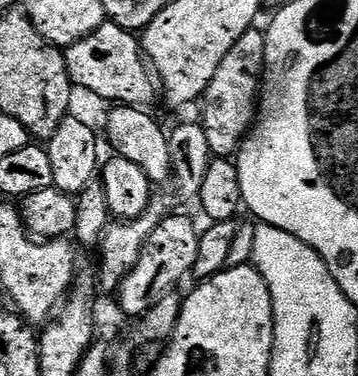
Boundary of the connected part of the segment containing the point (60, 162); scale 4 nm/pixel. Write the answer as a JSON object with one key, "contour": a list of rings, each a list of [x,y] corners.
{"contour":[[[71,113],[64,121],[60,121],[60,129],[56,129],[54,136],[48,140],[46,152],[48,161],[52,161],[54,186],[25,196],[20,203],[22,223],[31,236],[42,241],[62,239],[66,234],[69,236],[73,232],[78,212],[75,197],[82,192],[84,185],[88,185],[88,181],[96,178],[100,171],[98,135],[84,120],[77,119],[76,115]]]}

